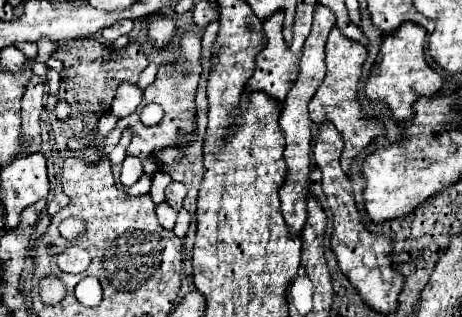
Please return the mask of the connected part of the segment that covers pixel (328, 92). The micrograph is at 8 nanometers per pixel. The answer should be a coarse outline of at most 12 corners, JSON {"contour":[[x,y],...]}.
{"contour":[[335,26],[327,76],[309,102],[319,126],[331,122],[345,142],[345,174],[383,122],[365,118],[359,78],[367,50]]}

